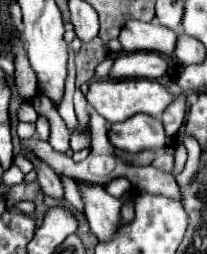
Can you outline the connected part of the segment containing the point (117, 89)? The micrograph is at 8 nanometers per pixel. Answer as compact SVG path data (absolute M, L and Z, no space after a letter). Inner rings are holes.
M97 79L89 85L87 101L109 123L121 123L137 113L161 117L161 113L175 101L175 95L171 95L159 81L151 79Z

